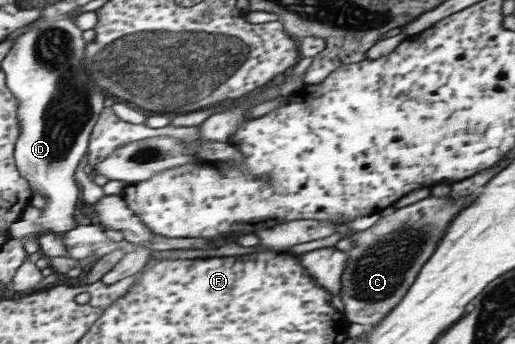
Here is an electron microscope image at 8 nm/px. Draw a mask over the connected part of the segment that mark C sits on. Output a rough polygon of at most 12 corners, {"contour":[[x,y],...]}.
{"contour":[[428,196],[353,232],[340,299],[381,322],[472,196]]}

